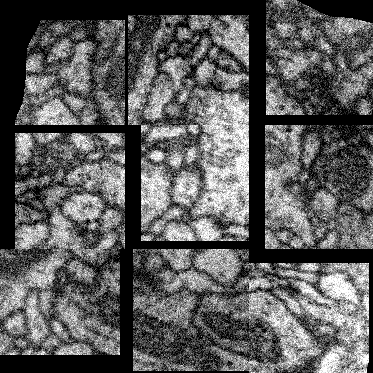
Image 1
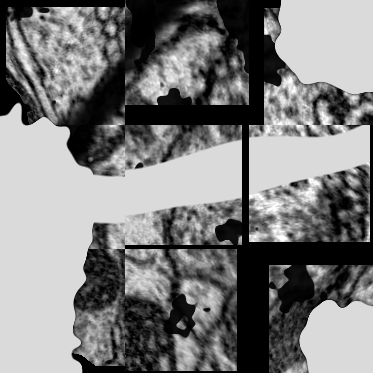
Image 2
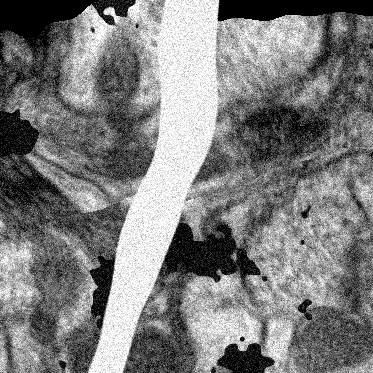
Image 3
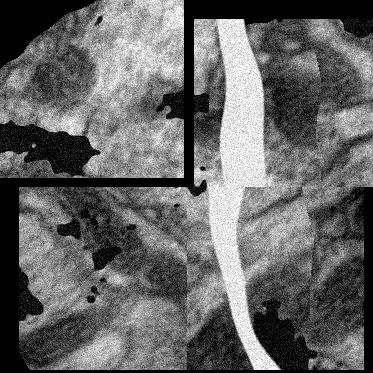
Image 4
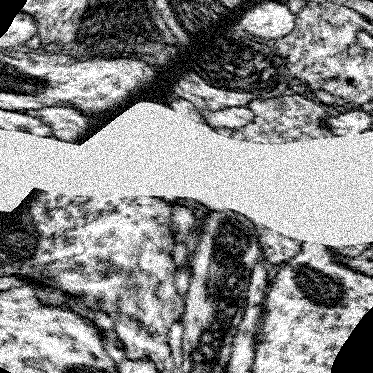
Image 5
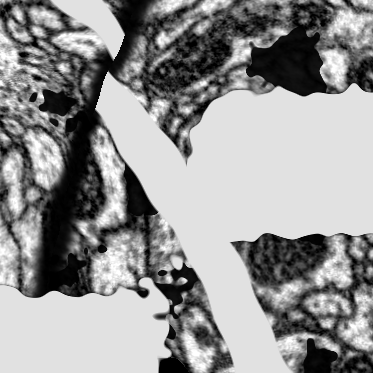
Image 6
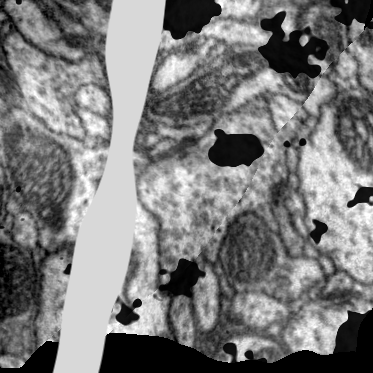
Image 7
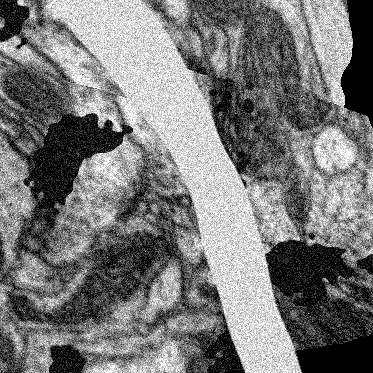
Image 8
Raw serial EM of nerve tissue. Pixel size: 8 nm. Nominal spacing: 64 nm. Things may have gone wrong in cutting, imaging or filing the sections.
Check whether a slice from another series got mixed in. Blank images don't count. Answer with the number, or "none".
1

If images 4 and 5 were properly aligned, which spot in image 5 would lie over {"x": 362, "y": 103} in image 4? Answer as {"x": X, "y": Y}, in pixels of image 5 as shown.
{"x": 53, "y": 134}

